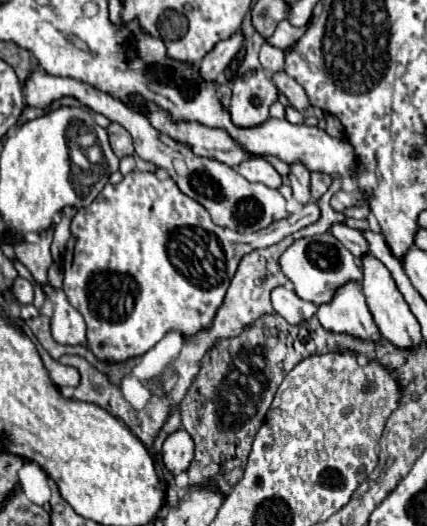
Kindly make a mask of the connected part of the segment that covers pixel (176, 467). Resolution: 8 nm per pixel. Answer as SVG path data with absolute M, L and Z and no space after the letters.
M185 430L173 432L163 444L163 462L171 476L185 472L193 460L193 440Z

